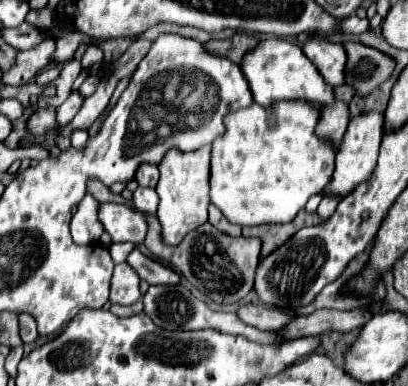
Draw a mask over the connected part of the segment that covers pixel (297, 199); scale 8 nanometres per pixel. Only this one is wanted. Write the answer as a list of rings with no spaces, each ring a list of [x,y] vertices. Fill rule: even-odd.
[[[288,100],[276,102],[272,108],[276,116],[276,126],[268,126],[270,112],[260,104],[252,104],[250,108],[236,110],[224,118],[226,132],[212,142],[212,170],[210,170],[210,202],[216,204],[222,214],[240,226],[256,226],[256,224],[284,224],[296,216],[304,208],[310,196],[322,192],[332,178],[336,148],[328,138],[320,138],[316,134],[316,124],[320,122],[322,108],[316,102],[308,100]]]

